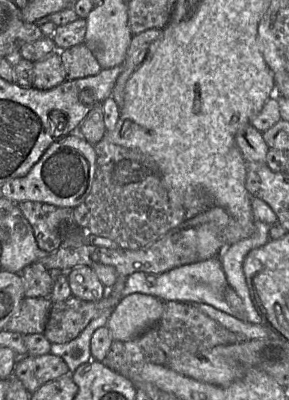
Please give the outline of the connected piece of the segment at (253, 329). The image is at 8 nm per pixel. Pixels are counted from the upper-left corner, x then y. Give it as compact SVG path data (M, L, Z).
M197 302L185 303L193 305L213 320L217 321L227 330L235 333L243 339L266 339L271 335L271 330L263 324L253 324L247 321L240 320L208 304Z

